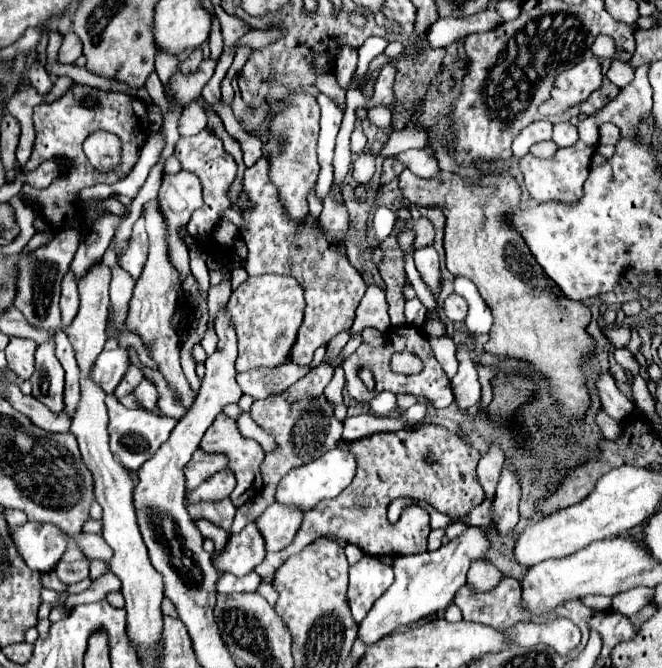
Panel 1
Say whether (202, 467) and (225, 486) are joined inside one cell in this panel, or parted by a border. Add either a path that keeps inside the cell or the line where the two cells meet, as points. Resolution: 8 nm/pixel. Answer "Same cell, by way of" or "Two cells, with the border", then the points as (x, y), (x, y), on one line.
Two cells, with the border (186, 492), (192, 492), (192, 490), (201, 486), (208, 478), (226, 469)

